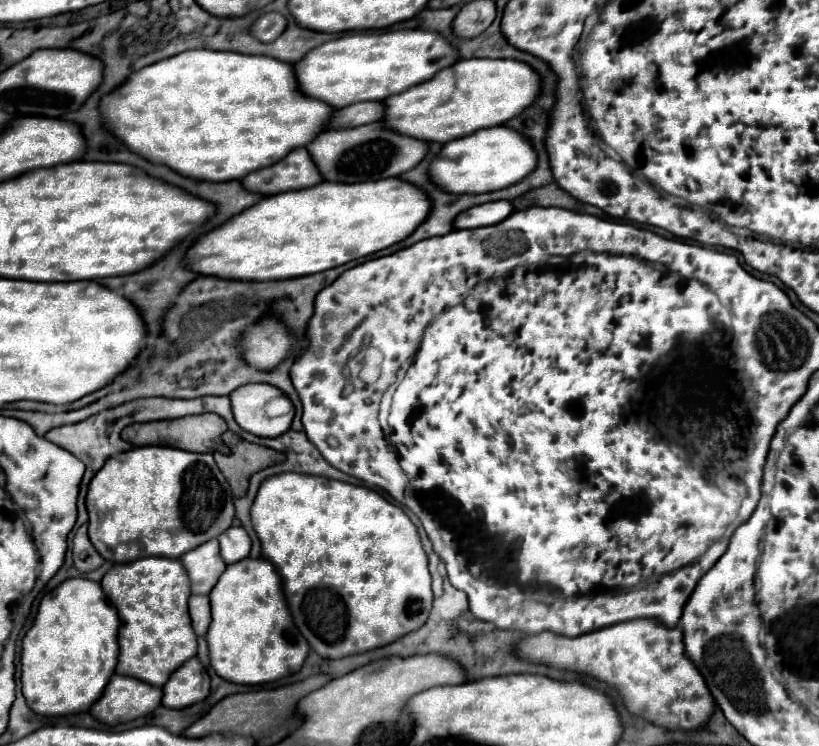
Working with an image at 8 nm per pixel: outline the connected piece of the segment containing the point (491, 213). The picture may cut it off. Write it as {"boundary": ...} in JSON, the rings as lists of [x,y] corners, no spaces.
{"boundary":[[[492,201],[492,203],[484,203],[484,205],[476,205],[470,207],[468,211],[462,211],[452,227],[454,229],[474,229],[474,227],[488,227],[494,223],[500,223],[502,219],[506,219],[512,213],[512,203],[508,201]]]}

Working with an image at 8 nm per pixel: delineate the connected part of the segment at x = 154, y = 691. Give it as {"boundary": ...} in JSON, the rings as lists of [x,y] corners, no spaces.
{"boundary":[[[114,675],[104,689],[104,695],[94,703],[92,713],[106,725],[132,721],[160,705],[160,687],[152,687],[134,677]]]}

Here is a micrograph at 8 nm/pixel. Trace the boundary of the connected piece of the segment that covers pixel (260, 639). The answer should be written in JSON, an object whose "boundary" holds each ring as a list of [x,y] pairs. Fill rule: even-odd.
{"boundary":[[[242,559],[222,573],[210,593],[212,623],[206,635],[214,671],[232,683],[256,685],[288,677],[302,669],[310,645],[298,633],[274,565],[266,559]]]}

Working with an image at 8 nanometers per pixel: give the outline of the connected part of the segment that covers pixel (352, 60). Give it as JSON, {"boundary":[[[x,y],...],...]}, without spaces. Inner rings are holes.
{"boundary":[[[388,31],[344,35],[310,49],[300,61],[292,63],[296,85],[302,95],[320,99],[340,109],[358,101],[382,101],[402,93],[412,85],[432,79],[440,69],[454,65],[456,51],[434,31]]]}

